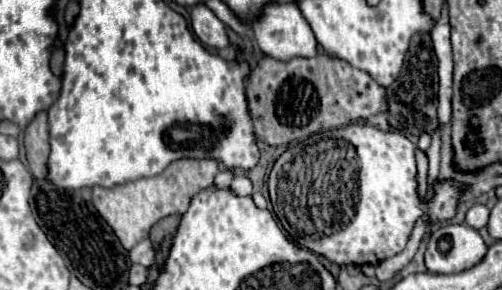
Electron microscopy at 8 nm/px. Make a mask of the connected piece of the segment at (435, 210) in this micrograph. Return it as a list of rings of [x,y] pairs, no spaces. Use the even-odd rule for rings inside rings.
[[[349,124],[345,128],[337,128],[333,138],[349,142],[349,146],[357,150],[357,162],[361,162],[361,170],[357,170],[357,214],[353,214],[353,222],[349,222],[345,230],[337,230],[337,234],[329,234],[329,238],[309,238],[311,252],[325,256],[329,262],[339,266],[375,266],[405,248],[413,226],[421,216],[429,216],[431,224],[451,220],[455,216],[459,198],[467,184],[453,180],[436,181],[432,200],[421,200],[417,194],[415,146],[403,134],[383,132],[369,124]]]

